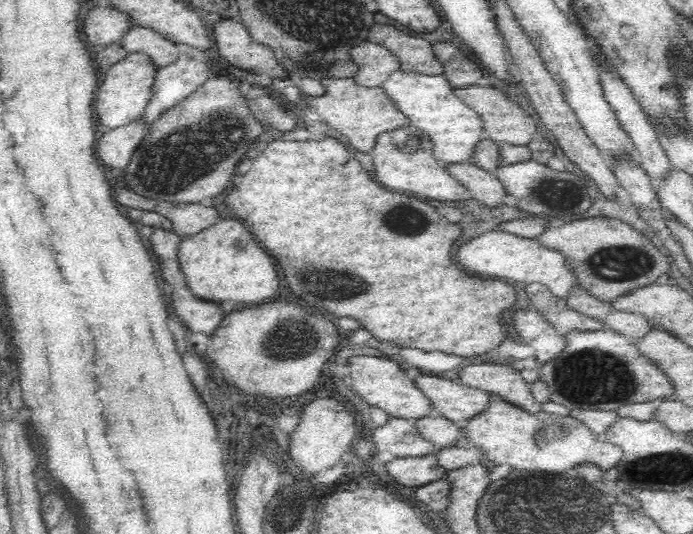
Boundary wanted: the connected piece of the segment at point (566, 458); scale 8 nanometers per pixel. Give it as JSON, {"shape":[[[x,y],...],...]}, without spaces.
{"shape":[[[493,393],[488,411],[463,424],[469,444],[484,448],[494,464],[509,464],[518,470],[537,470],[553,473],[568,473],[571,468],[584,463],[592,463],[604,470],[620,464],[624,451],[618,444],[606,440],[604,433],[621,417],[617,410],[598,408],[574,408],[570,415],[552,412],[532,414]]]}

